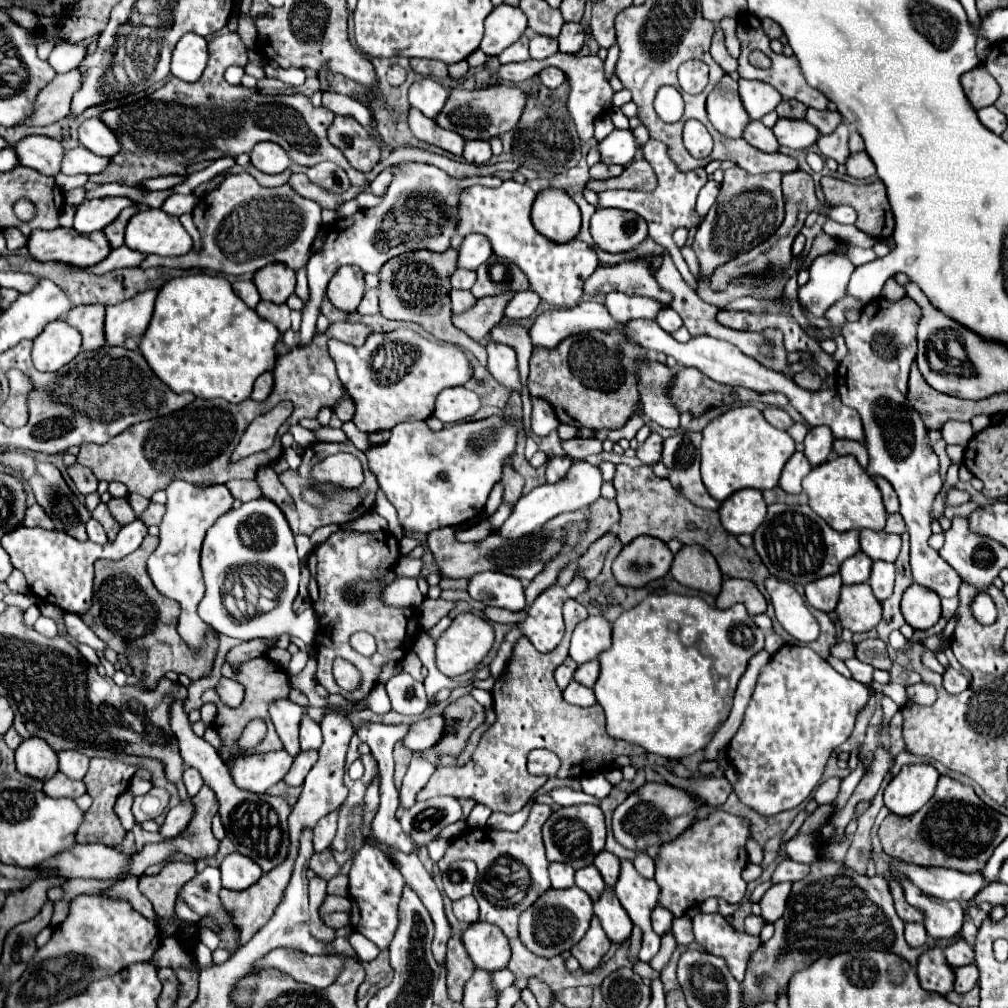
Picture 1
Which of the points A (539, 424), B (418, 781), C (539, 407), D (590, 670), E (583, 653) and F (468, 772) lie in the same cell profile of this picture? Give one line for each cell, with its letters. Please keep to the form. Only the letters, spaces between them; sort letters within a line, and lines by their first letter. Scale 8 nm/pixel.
A C
B
D
E
F

